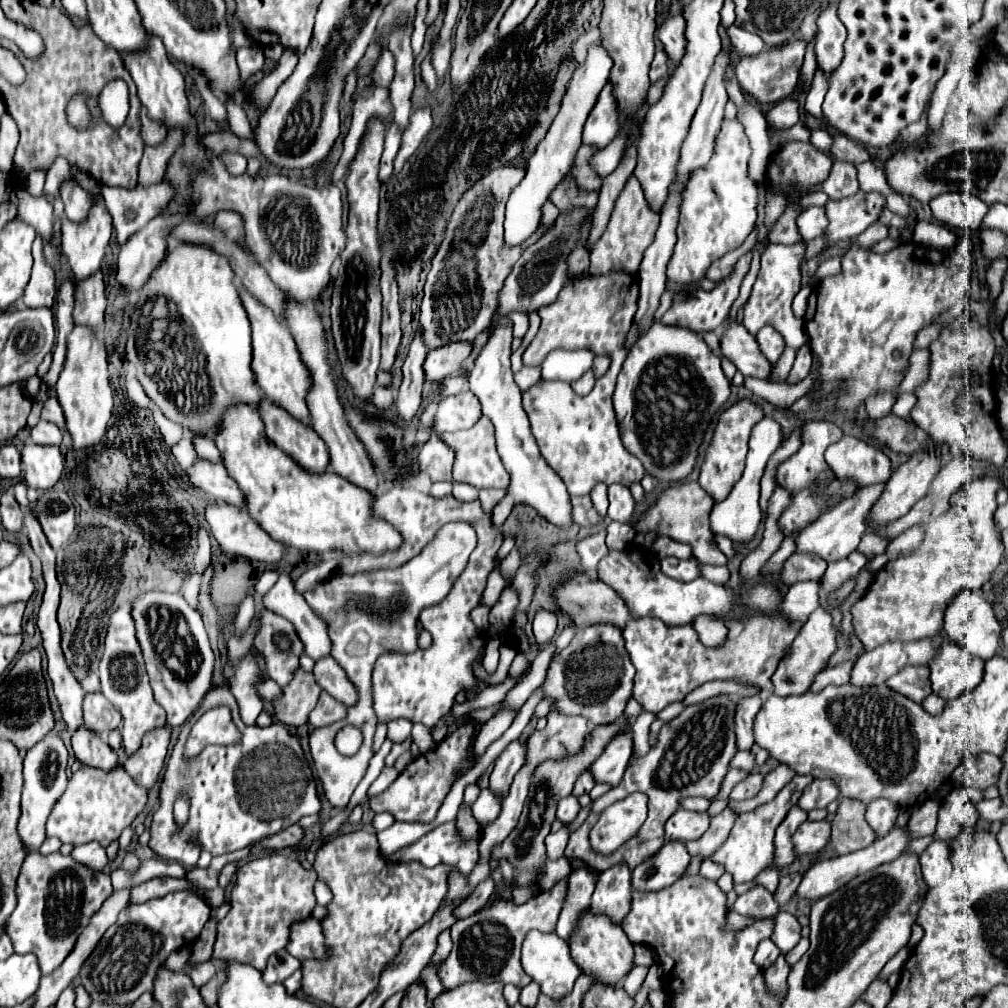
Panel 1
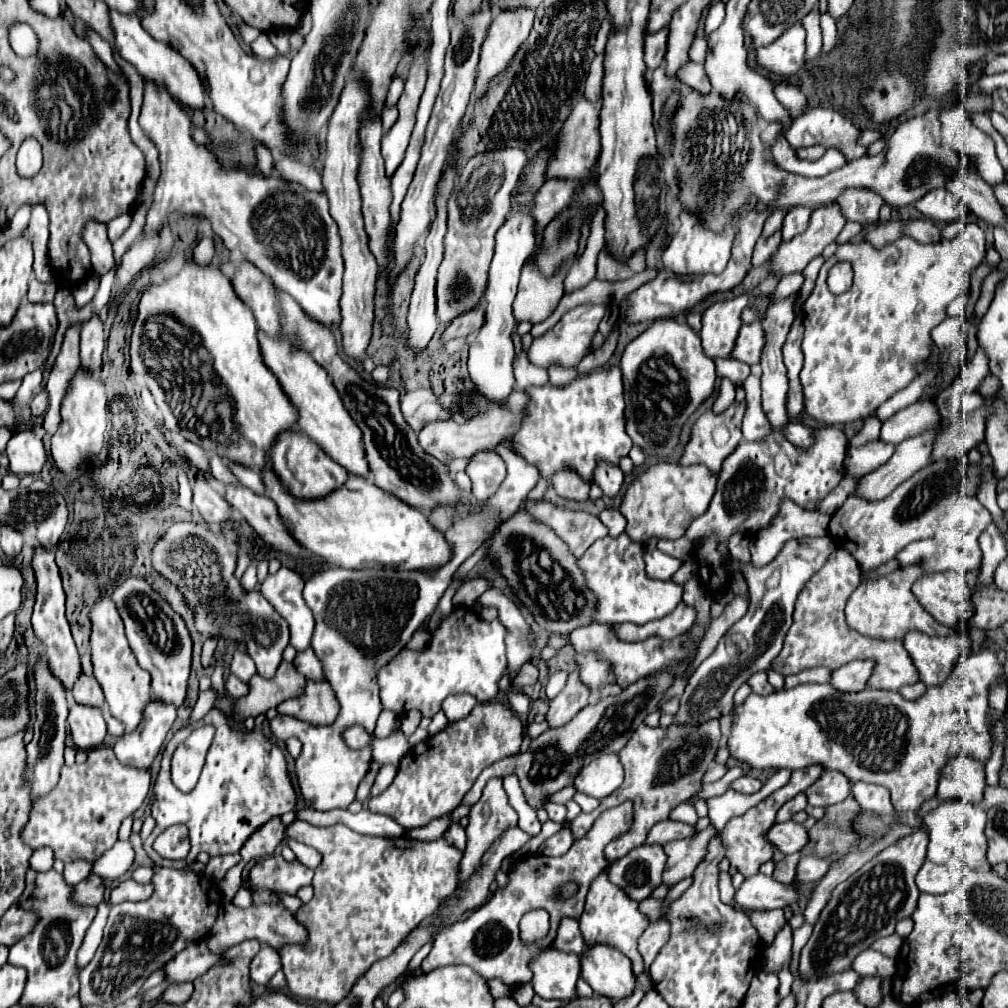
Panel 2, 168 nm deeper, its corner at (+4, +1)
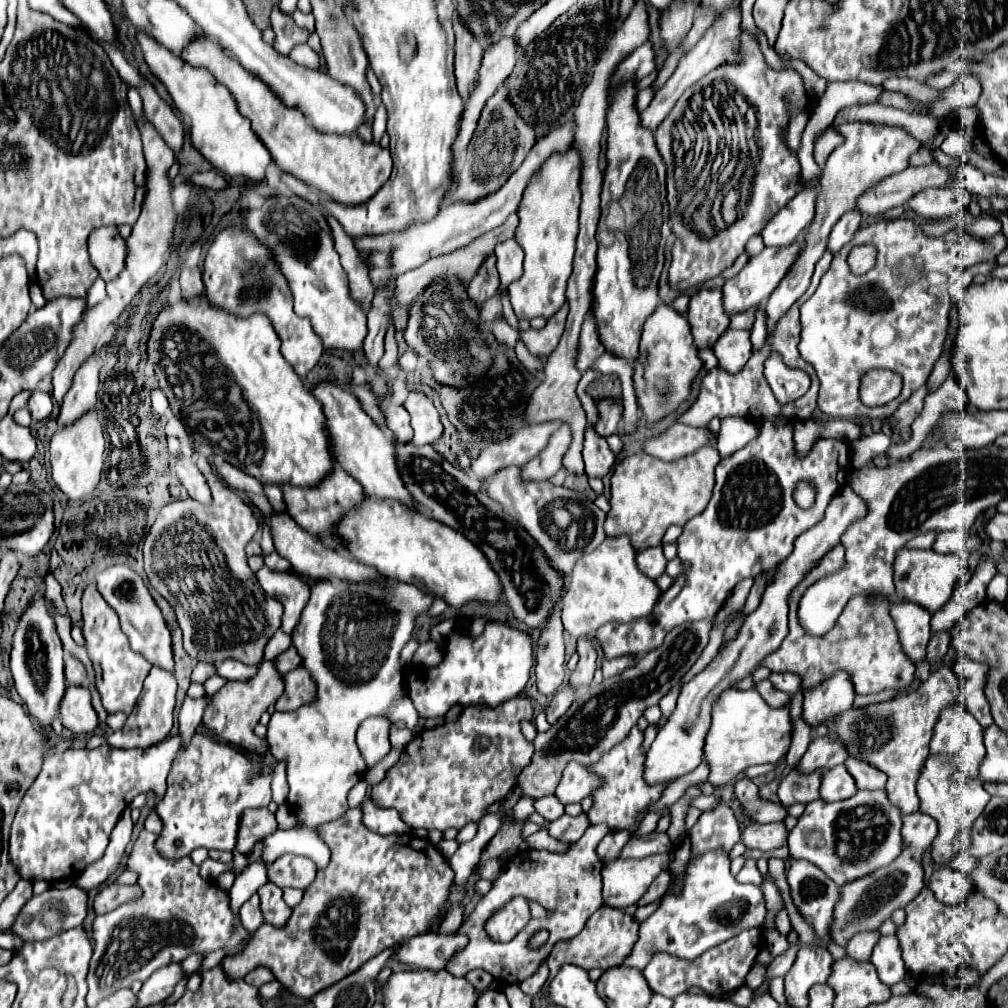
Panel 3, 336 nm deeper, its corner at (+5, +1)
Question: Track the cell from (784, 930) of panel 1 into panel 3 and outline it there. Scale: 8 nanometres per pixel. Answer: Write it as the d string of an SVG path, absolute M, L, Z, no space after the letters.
M755 964L749 971L749 975L747 975L747 981L745 981L745 985L747 985L747 987L751 987L751 989L761 986L766 979L766 970L766 966Z

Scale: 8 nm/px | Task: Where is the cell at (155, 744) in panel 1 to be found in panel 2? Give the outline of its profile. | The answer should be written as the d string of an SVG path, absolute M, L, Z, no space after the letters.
M152 697L144 711L142 725L138 725L134 733L122 735L114 745L114 751L118 751L116 757L134 769L150 769L174 721L176 709L162 705L162 701L154 701Z

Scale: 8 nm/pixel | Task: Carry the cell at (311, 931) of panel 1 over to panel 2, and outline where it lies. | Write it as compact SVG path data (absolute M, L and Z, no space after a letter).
M232 903L222 905L216 923L208 935L208 945L214 951L224 951L232 945L238 945L246 939L258 939L260 943L266 943L274 949L280 949L284 945L304 945L308 941L306 927L290 913L284 905L266 905L266 907L248 907L240 909Z

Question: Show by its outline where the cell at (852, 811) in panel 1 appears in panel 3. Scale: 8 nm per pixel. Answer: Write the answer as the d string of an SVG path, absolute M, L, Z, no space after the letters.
M786 908L781 909L775 918L777 930L780 934L787 937L788 934L793 930L791 921Z

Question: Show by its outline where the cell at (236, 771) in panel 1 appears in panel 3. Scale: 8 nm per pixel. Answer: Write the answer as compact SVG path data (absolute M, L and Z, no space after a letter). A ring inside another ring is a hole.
M195 733L191 743L183 751L179 751L177 761L167 779L167 793L155 807L155 811L165 821L165 829L161 831L161 853L165 853L165 857L185 857L185 853L191 853L197 847L233 851L237 841L239 815L249 807L265 807L271 801L269 777L253 775L253 765L255 763L247 755L237 751L237 747L221 743L211 735ZM175 839L181 841L179 847L175 847Z

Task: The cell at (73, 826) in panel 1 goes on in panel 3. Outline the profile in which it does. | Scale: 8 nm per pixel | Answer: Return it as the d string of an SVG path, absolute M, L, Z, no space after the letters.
M179 735L161 741L159 745L151 745L145 749L115 749L111 745L103 745L97 749L87 747L69 747L61 753L53 753L45 759L41 773L27 789L21 805L17 809L11 841L9 841L9 861L17 869L19 877L25 881L71 881L77 877L87 865L95 863L103 857L109 835L119 821L123 809L133 801L135 795L155 791L155 795L165 793L165 781L171 771L171 765L179 753Z

